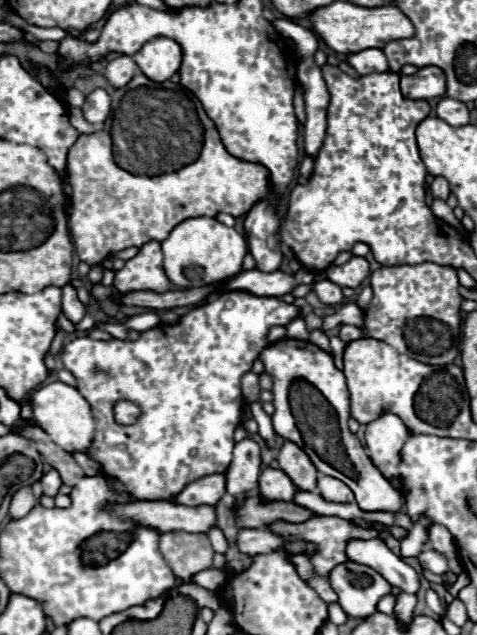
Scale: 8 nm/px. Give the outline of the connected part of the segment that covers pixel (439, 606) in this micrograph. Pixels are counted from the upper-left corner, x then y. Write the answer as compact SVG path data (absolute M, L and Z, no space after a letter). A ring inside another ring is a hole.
M429 589L426 593L426 603L428 606L440 617L445 616L445 610L443 608L443 603L437 593L432 589Z

